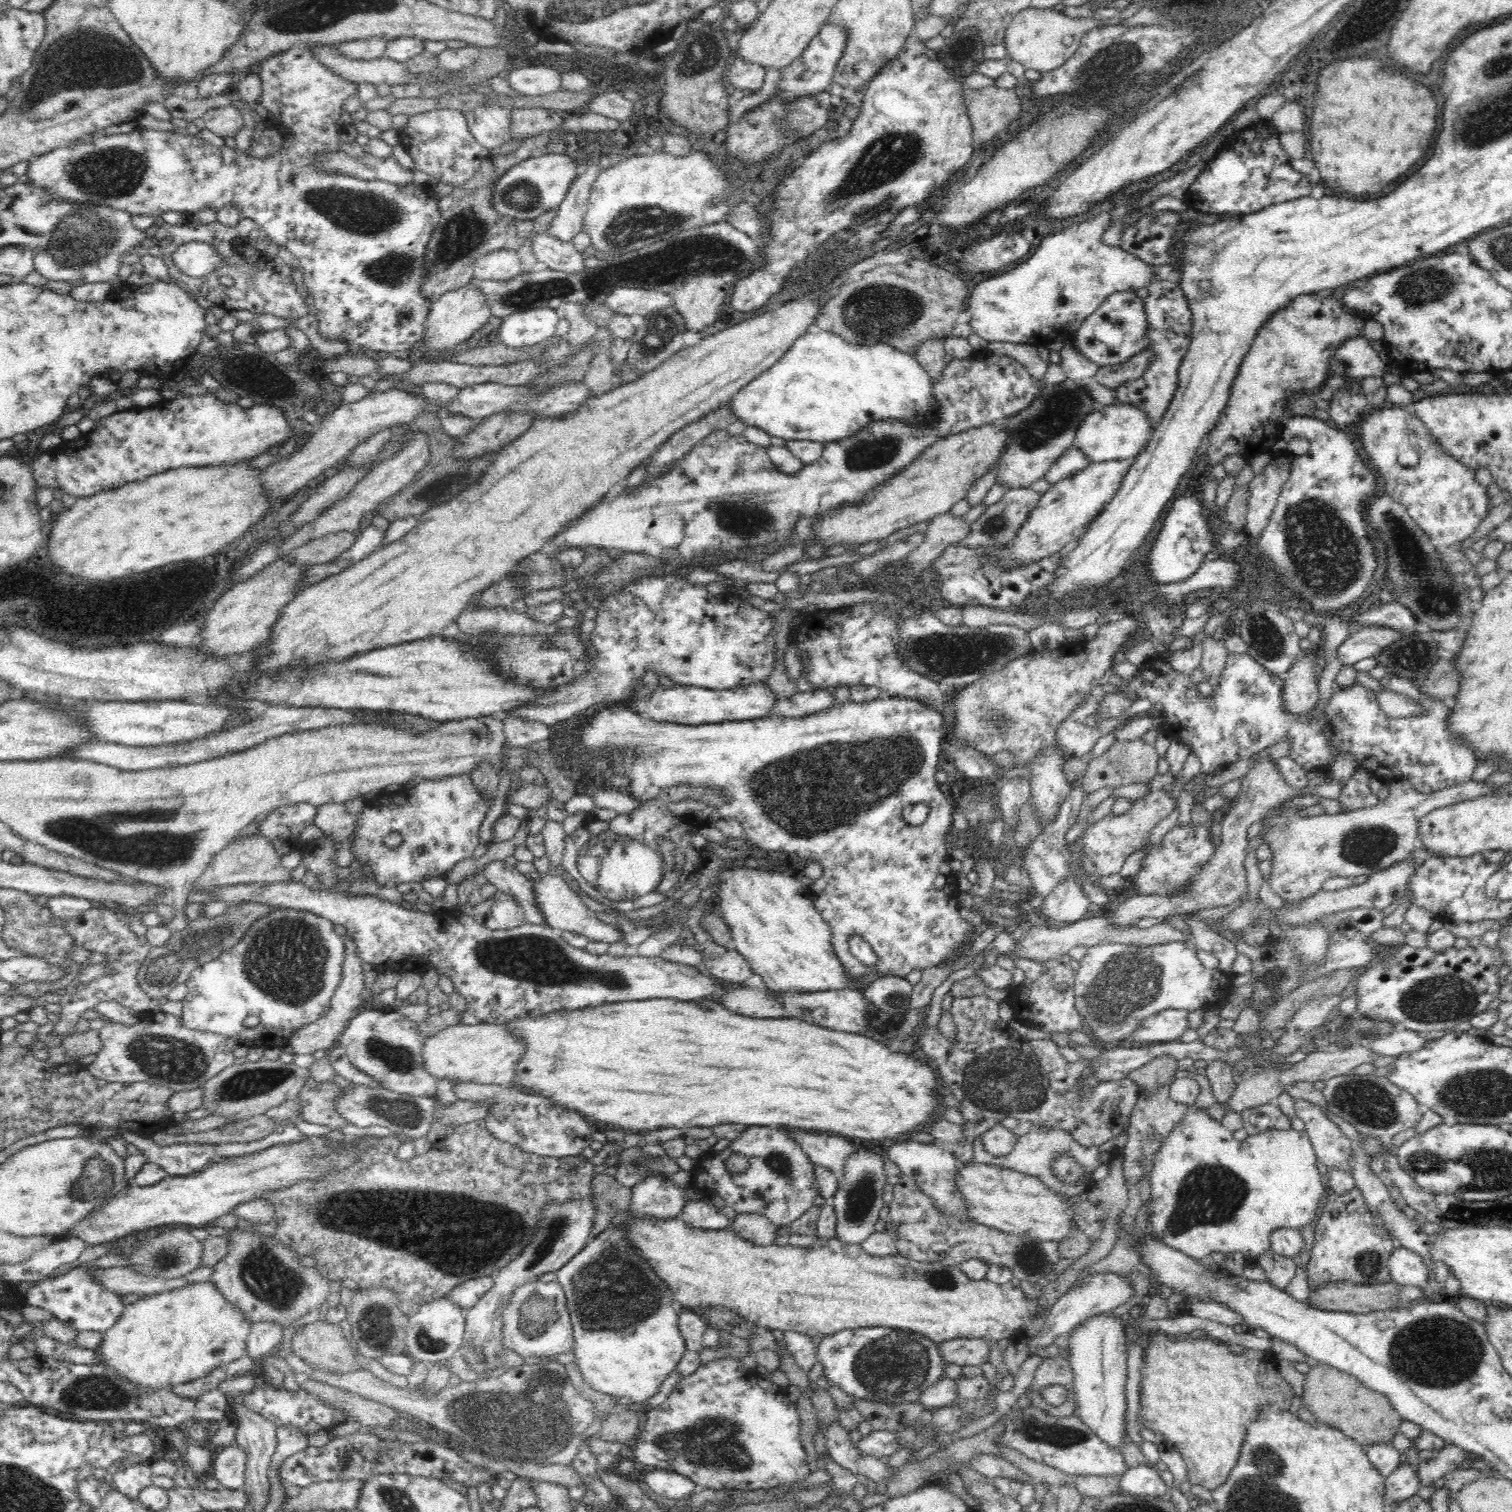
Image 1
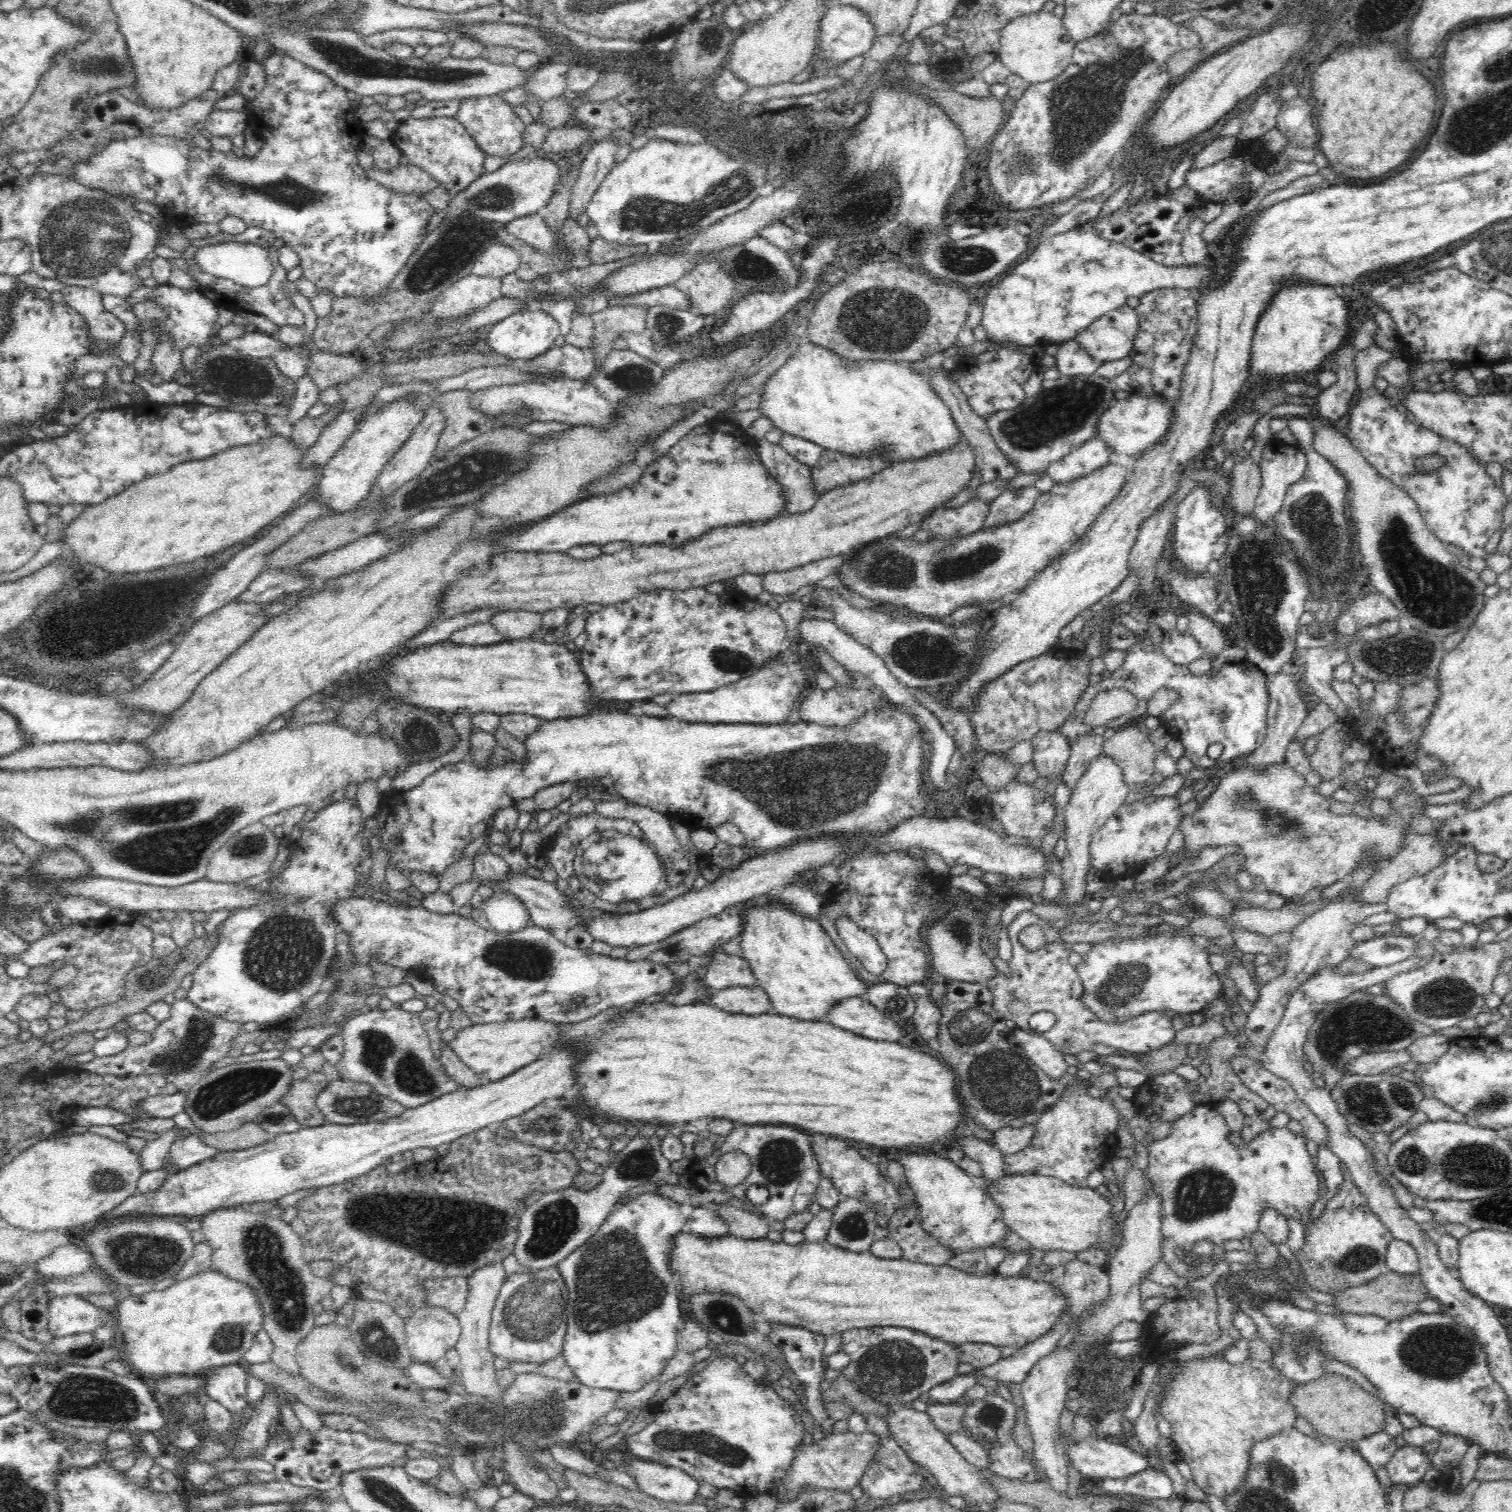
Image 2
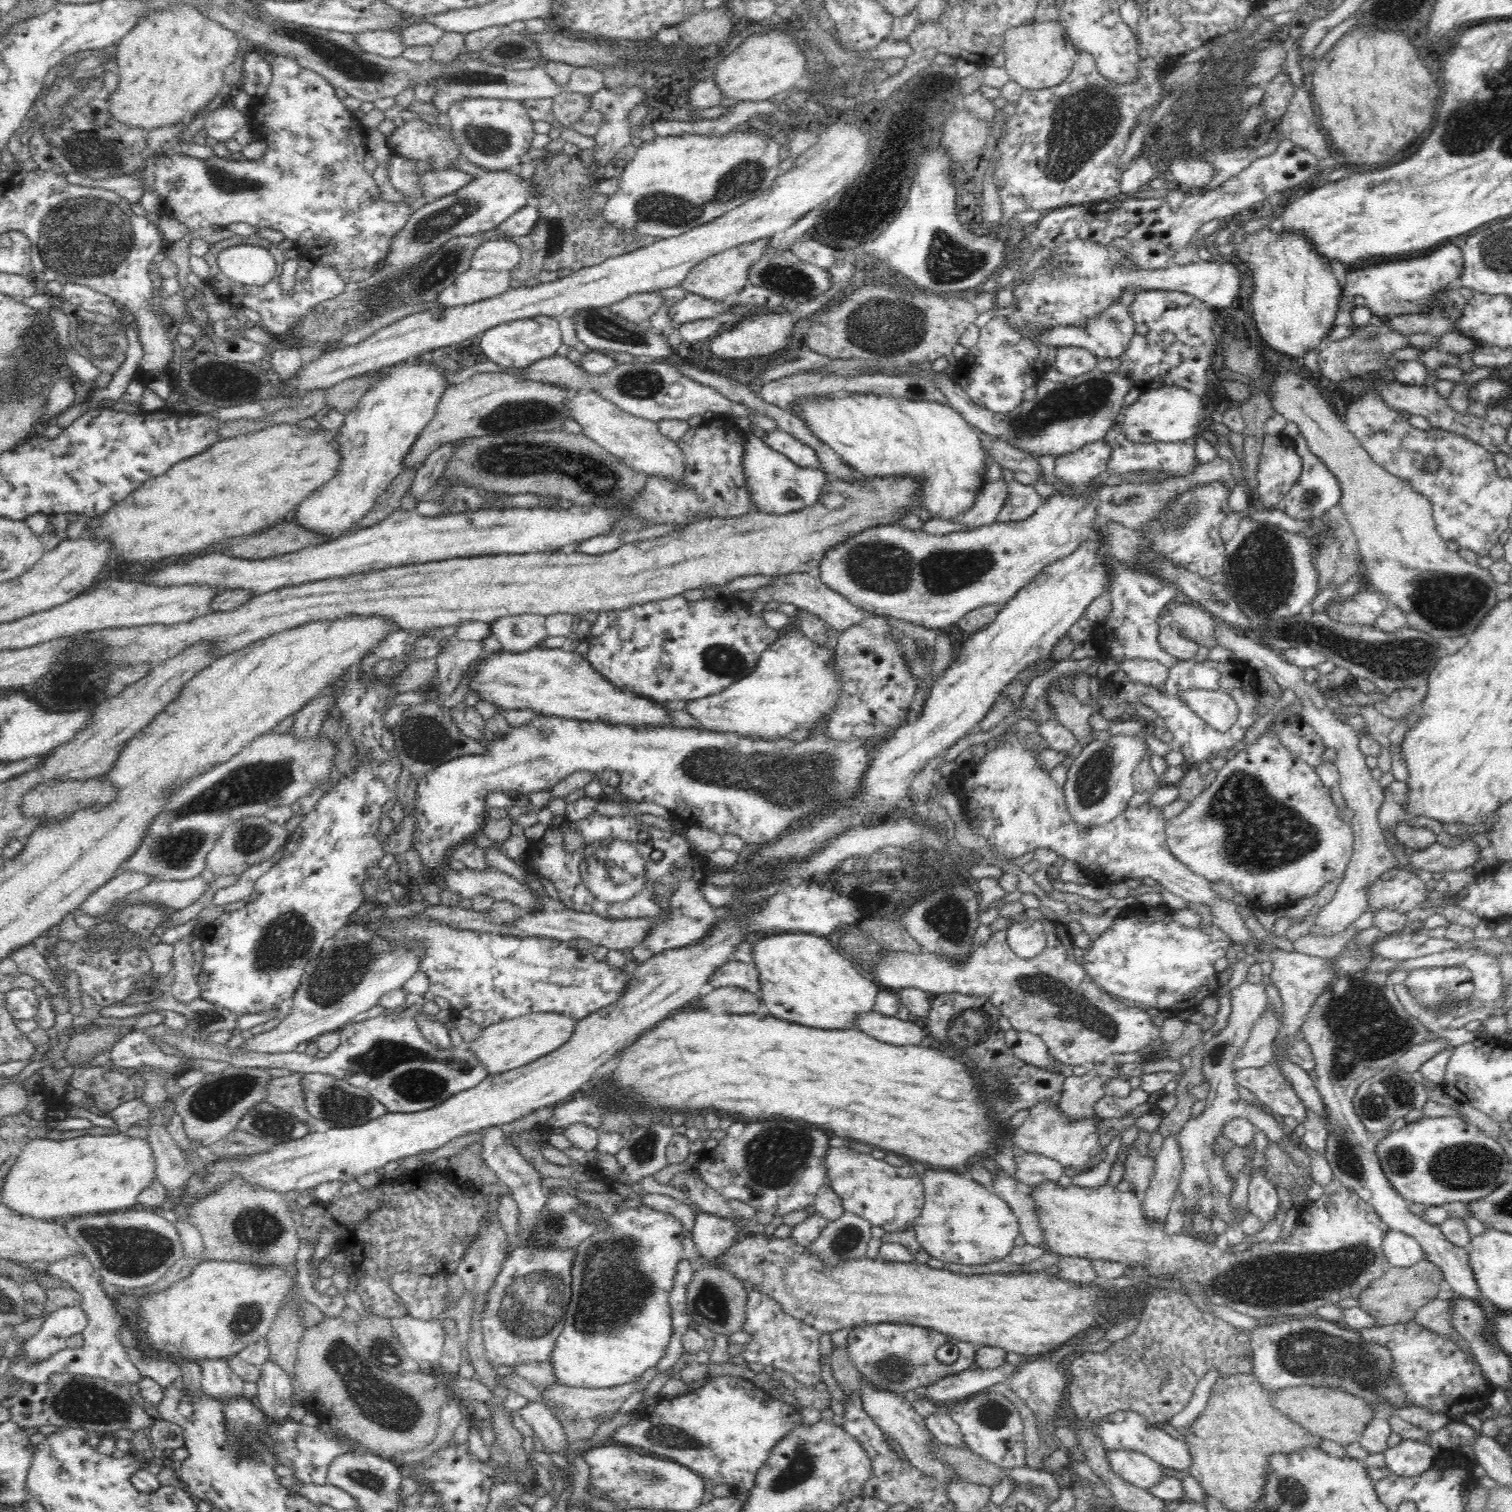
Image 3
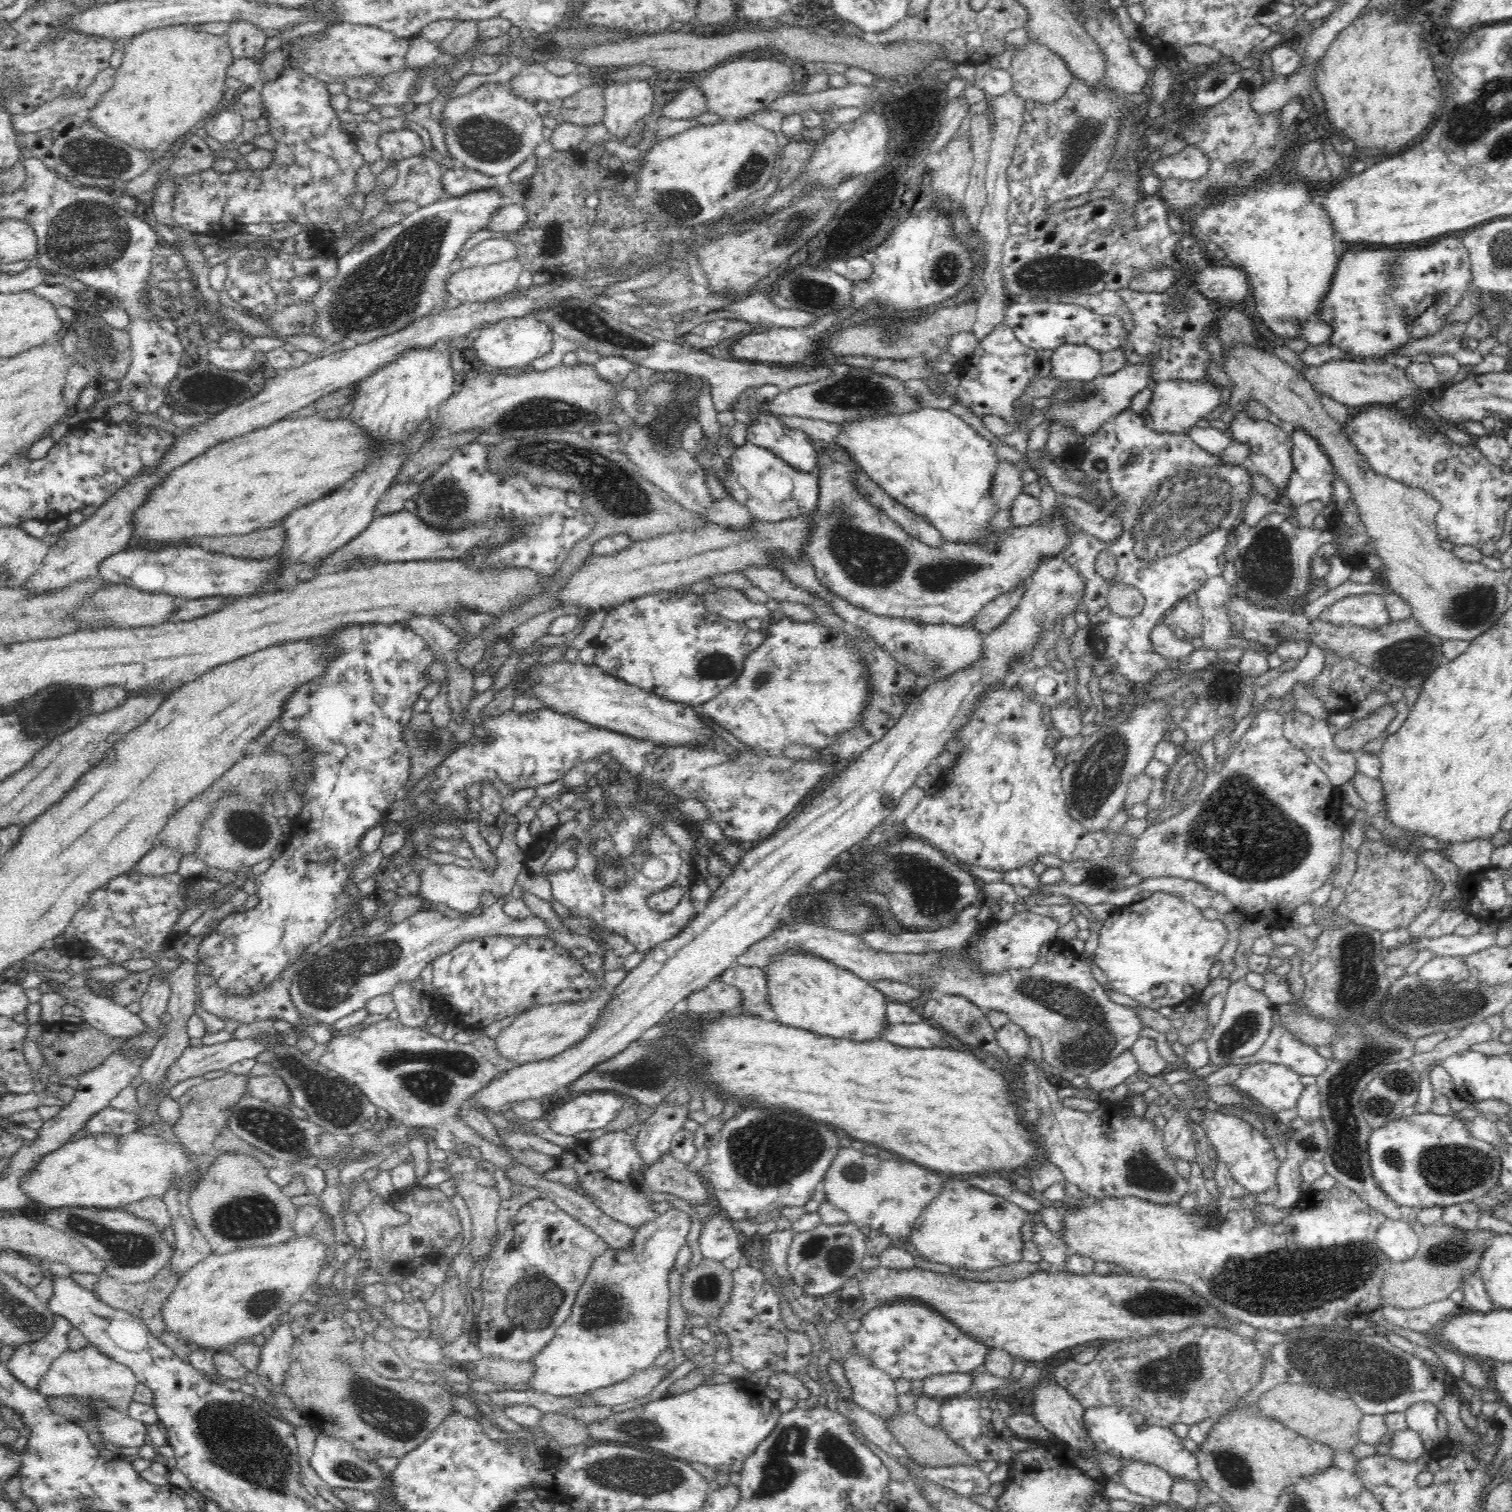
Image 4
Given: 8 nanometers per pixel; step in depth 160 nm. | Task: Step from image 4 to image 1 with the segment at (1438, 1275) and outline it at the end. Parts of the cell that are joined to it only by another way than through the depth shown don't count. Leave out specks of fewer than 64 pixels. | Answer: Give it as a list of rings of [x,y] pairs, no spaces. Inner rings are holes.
[[[1392,1278],[1375,1285],[1356,1284],[1352,1281],[1328,1282],[1328,1284],[1324,1284],[1324,1286],[1316,1288],[1316,1290],[1310,1290],[1311,1301],[1308,1304],[1324,1311],[1350,1312],[1355,1314],[1395,1310],[1399,1308],[1399,1304],[1401,1304],[1401,1307],[1404,1305],[1398,1301],[1400,1300],[1402,1287]]]

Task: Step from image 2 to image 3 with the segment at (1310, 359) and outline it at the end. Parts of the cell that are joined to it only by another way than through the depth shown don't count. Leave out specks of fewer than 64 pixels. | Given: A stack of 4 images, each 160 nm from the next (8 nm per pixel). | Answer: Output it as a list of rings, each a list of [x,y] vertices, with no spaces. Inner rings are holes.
[[[1273,221],[1263,230],[1248,236],[1244,232],[1244,224],[1240,224],[1236,232],[1230,236],[1229,243],[1234,247],[1232,254],[1239,257],[1239,260],[1243,260],[1246,266],[1256,274],[1251,304],[1253,318],[1263,343],[1275,352],[1290,356],[1292,360],[1303,358],[1312,348],[1322,348],[1323,340],[1327,332],[1330,332],[1336,318],[1343,289],[1332,273],[1332,268],[1328,268],[1330,262],[1316,252],[1312,240],[1308,240],[1300,232],[1280,232]]]

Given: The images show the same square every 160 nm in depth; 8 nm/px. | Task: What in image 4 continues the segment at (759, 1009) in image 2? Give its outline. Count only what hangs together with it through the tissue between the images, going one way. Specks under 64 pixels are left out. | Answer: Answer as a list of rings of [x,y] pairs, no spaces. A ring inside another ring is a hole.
[[[720,980],[710,981],[702,990],[685,998],[689,1012],[719,1015],[726,1010],[742,1006],[743,996],[738,988]]]

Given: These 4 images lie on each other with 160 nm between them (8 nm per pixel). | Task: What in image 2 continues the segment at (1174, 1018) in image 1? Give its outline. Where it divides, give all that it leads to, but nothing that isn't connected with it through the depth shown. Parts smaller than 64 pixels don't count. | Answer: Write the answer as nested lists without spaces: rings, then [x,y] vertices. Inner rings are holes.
[[[1034,911],[1020,912],[1007,927],[1008,938],[1012,944],[1012,958],[1008,966],[1012,969],[1011,975],[1004,975],[998,971],[989,978],[985,985],[994,995],[994,1008],[1003,1018],[1012,1019],[1016,1027],[1030,1033],[1028,1019],[1036,1012],[1052,1012],[1056,1015],[1056,1024],[1041,1036],[1047,1039],[1058,1051],[1064,1055],[1077,1055],[1081,1052],[1090,1052],[1096,1044],[1106,1045],[1119,1051],[1123,1050],[1134,1054],[1149,1054],[1151,1051],[1163,1048],[1166,1044],[1175,1041],[1174,1028],[1171,1018],[1164,1011],[1152,1011],[1123,1021],[1100,1021],[1086,1007],[1082,1000],[1084,985],[1074,966],[1068,963],[1071,944],[1060,939],[1060,929],[1050,925],[1050,921],[1040,918]],[[1031,924],[1038,924],[1044,929],[1046,944],[1040,950],[1030,952],[1018,940],[1019,932]]]

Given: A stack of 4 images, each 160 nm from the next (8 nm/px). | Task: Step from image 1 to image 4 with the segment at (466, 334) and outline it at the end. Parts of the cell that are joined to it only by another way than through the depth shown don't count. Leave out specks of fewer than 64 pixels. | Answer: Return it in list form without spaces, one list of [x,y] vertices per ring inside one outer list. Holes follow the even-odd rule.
[[[517,258],[461,269],[448,278],[446,292],[461,304],[490,301],[512,292],[522,272]]]

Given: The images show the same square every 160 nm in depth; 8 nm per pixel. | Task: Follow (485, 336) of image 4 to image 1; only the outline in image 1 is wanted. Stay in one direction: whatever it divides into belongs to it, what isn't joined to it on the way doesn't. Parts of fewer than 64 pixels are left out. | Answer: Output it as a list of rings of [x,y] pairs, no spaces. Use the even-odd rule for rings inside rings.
[[[549,307],[526,308],[503,318],[497,341],[512,348],[536,346],[555,335],[560,314]]]

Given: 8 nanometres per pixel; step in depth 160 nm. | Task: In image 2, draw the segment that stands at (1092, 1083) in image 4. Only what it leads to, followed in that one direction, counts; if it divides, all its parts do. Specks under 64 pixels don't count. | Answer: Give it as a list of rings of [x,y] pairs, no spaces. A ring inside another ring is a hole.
[[[1078,1070],[1076,1079],[1080,1079],[1078,1085],[1068,1085],[1056,1104],[1037,1120],[1030,1144],[1016,1154],[1004,1155],[1005,1172],[1008,1175],[1050,1176],[1071,1186],[1086,1188],[1089,1174],[1100,1170],[1104,1163],[1116,1157],[1120,1150],[1115,1133],[1119,1125],[1118,1112],[1109,1099],[1088,1096],[1088,1089],[1093,1083],[1090,1073]]]

